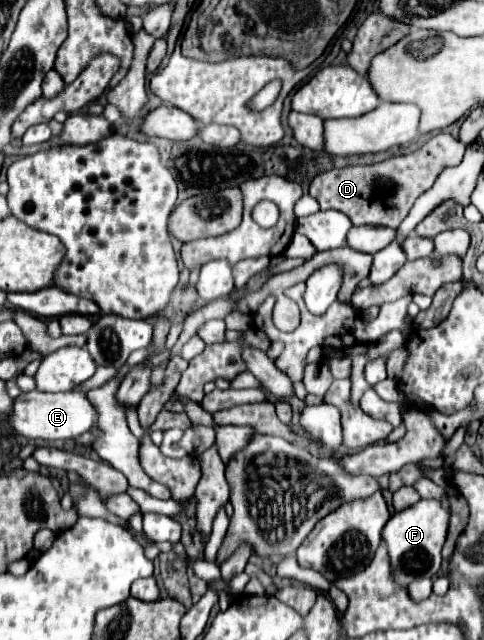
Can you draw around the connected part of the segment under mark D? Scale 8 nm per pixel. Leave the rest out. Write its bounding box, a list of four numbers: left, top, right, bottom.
[310,132,466,228]

